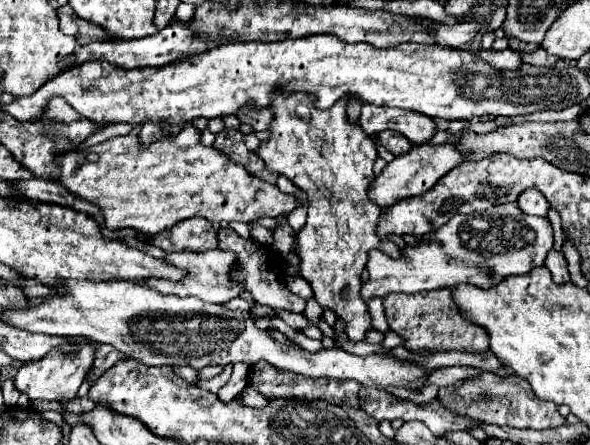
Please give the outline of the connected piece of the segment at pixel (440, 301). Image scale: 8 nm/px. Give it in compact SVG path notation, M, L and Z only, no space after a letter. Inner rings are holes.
M435 289L435 293L413 293L413 295L405 295L405 293L389 293L387 297L383 297L383 307L385 307L385 317L387 323L391 327L391 331L395 331L397 335L401 335L405 339L405 347L409 351L417 351L417 349L431 349L431 351L469 351L469 353L485 353L489 349L489 335L481 325L475 325L471 321L467 321L461 313L457 303L453 303L451 297L451 289Z

